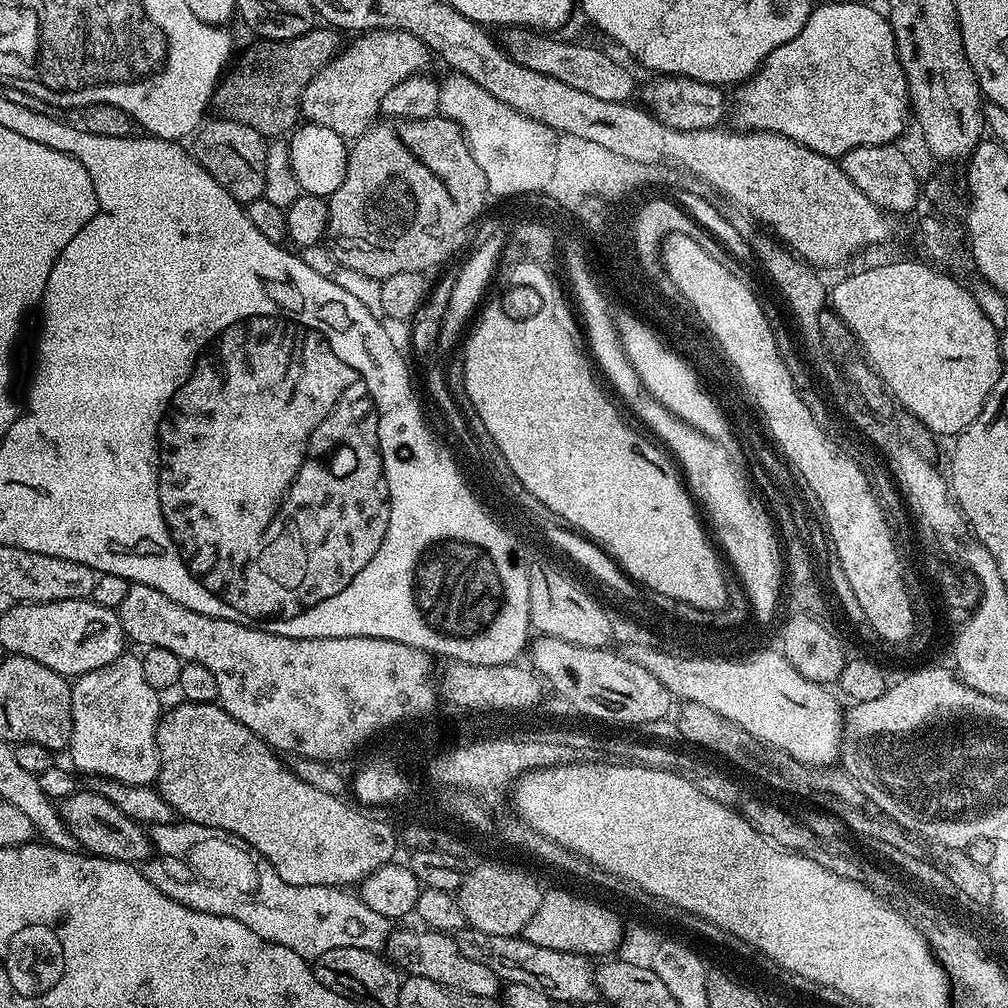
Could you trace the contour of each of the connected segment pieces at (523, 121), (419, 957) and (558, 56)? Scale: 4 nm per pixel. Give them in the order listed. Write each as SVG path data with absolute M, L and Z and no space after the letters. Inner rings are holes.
M448 74L440 84L439 115L458 125L464 133L464 140L468 149L474 154L474 162L486 174L489 193L493 197L508 196L512 198L525 197L524 186L512 186L508 180L512 180L512 168L522 166L518 162L518 156L522 160L522 140L528 140L528 136L534 136L534 128L540 125L537 120L531 120L521 112L516 112L510 106L498 102L478 82L459 74Z
M396 930L389 936L386 952L397 969L403 970L408 976L430 978L430 982L438 982L444 988L453 988L462 994L474 994L478 998L493 998L501 991L502 982L494 974L494 970L466 958L462 950L458 950L455 939L449 933L419 931Z
M509 27L502 39L502 47L514 62L526 66L530 70L538 70L538 74L550 74L550 78L558 78L558 82L566 82L566 86L574 86L574 90L582 90L594 98L602 98L602 102L618 102L623 104L633 99L636 92L636 80L615 60L607 56L600 48L591 48L588 44L571 44L568 40L555 40L555 35L541 34L531 28Z

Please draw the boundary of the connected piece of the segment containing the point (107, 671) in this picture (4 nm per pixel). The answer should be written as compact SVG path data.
M125 654L98 670L75 677L72 737L66 749L67 755L72 755L71 767L88 776L155 785L160 775L160 751L156 741L156 728L162 715L160 700L150 682L146 682L140 656L136 654Z

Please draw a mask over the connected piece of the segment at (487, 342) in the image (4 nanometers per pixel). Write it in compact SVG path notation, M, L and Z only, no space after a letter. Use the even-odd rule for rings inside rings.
M538 314L534 324L514 324L512 334L506 334L506 332L480 332L473 327L469 336L468 345L466 345L467 340L463 345L463 348L465 348L462 373L464 375L465 392L470 396L470 400L474 404L474 410L478 412L478 416L486 424L490 437L496 443L497 449L504 456L505 462L509 466L509 470L515 474L521 486L529 491L531 495L536 496L565 525L571 526L576 532L600 545L637 585L643 586L645 584L645 589L648 592L657 592L670 599L674 596L681 596L691 603L701 606L717 607L717 605L723 603L724 589L723 585L720 584L720 573L717 572L715 560L713 560L711 551L705 543L709 533L706 528L704 529L700 525L701 513L698 511L677 465L647 435L644 435L645 437L639 436L616 413L615 406L604 397L603 390L596 385L596 380L592 377L593 365L590 363L590 356L586 351L585 337L579 336L575 330L570 330L568 316L566 314Z

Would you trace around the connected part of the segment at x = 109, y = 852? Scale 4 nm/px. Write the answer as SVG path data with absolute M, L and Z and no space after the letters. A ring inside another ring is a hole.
M78 790L73 796L59 801L60 816L66 822L70 834L85 853L105 856L107 860L125 860L128 864L144 862L153 855L152 842L145 825L130 819L114 802L87 790ZM141 860L141 861L140 861Z

